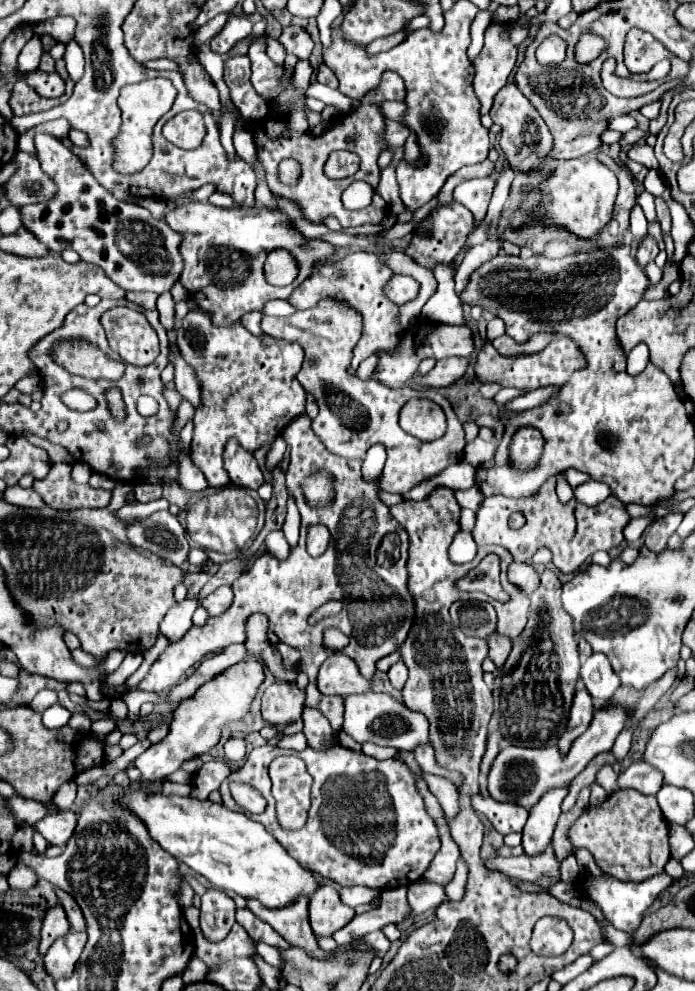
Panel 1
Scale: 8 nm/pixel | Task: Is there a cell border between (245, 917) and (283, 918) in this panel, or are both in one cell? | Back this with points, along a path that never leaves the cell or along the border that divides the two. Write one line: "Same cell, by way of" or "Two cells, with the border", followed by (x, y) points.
Two cells, with the border (247, 908), (256, 917), (269, 923), (291, 947)

